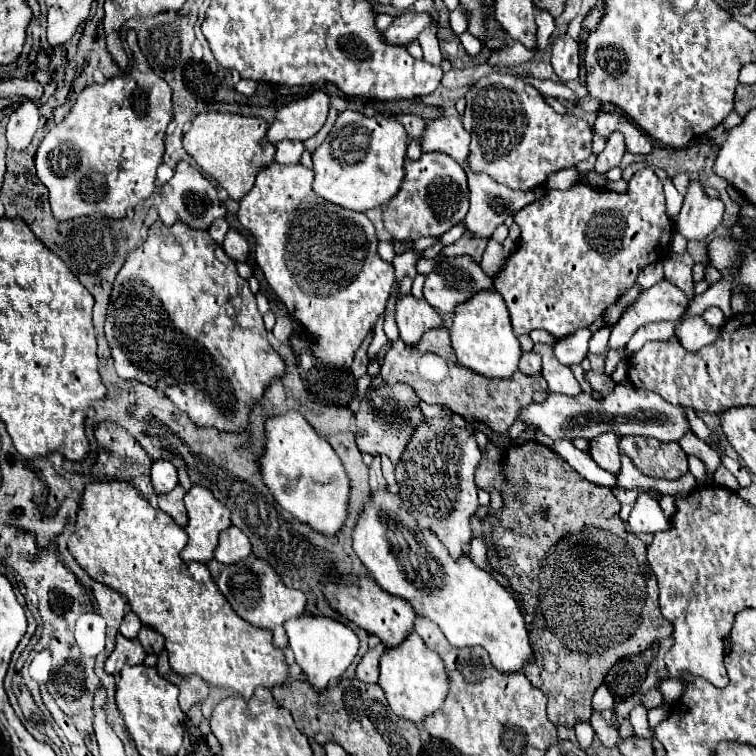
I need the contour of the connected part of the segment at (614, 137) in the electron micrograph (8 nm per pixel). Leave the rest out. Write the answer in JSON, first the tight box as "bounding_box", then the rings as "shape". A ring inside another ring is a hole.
{"bounding_box":[595,132,625,174],"shape":[[[613,132],[613,134],[607,138],[605,150],[597,156],[595,172],[597,172],[597,174],[607,174],[611,168],[619,166],[623,154],[625,154],[625,142],[623,142],[623,138],[619,136],[619,132]]]}

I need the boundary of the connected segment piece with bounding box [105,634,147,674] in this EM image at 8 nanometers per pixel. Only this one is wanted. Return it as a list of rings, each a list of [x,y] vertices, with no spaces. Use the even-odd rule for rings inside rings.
[[[117,636],[117,644],[115,644],[115,650],[111,652],[111,656],[107,658],[105,662],[105,672],[107,674],[119,674],[121,668],[125,664],[143,664],[145,660],[145,650],[141,648],[139,640],[129,640],[125,636]]]

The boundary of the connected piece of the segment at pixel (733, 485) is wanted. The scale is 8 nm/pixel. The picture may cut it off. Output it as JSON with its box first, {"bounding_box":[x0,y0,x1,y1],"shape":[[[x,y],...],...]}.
{"bounding_box":[715,464,739,492],"shape":[[[719,464],[719,468],[715,470],[715,484],[723,488],[727,488],[732,492],[737,492],[739,490],[739,484],[737,484],[737,479],[723,464]]]}

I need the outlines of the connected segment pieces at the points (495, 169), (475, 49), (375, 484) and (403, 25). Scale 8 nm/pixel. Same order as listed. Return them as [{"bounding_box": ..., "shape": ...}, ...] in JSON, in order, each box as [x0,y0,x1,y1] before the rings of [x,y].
[{"bounding_box":[463,74,591,190],"shape":[[[489,74],[469,88],[465,94],[467,108],[463,114],[463,126],[471,134],[469,164],[473,172],[485,172],[499,184],[517,190],[533,190],[541,186],[549,174],[573,168],[575,164],[591,156],[591,126],[577,114],[557,114],[549,104],[545,104],[539,90],[529,84],[521,84],[521,78],[505,74]]]},{"bounding_box":[459,32,481,56],"shape":[[[463,32],[463,34],[459,36],[459,40],[461,40],[461,44],[463,44],[463,48],[465,48],[465,52],[467,52],[469,56],[477,56],[477,54],[479,54],[481,42],[479,42],[475,36],[471,36],[469,32]]]},{"bounding_box":[369,456,387,490],"shape":[[[373,456],[373,462],[369,466],[369,486],[371,490],[377,490],[379,486],[387,486],[387,482],[381,476],[381,466],[379,466],[379,456]]]},{"bounding_box":[381,12,429,46],"shape":[[[403,12],[403,14],[395,16],[391,26],[385,28],[381,36],[387,44],[407,46],[417,40],[417,36],[421,34],[421,30],[425,26],[429,26],[429,16],[415,14],[415,12]]]}]

